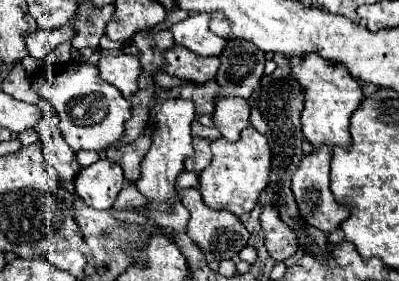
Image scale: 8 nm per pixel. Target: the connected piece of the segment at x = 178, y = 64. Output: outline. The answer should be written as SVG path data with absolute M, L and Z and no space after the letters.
M174 46L168 54L166 54L166 72L170 76L178 76L178 78L186 78L192 82L208 82L212 80L212 76L216 76L218 68L220 68L220 60L208 56L192 56L192 52L188 52L186 48Z

